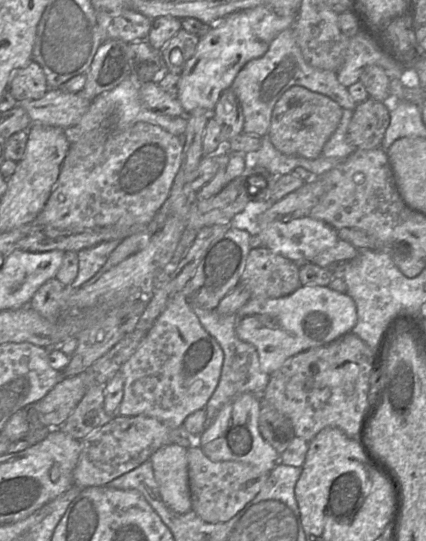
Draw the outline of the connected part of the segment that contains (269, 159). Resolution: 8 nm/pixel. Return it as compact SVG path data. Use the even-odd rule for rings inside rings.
M263 136L260 148L247 153L245 160L248 165L263 167L275 176L292 173L295 168L299 167L299 162L292 162L293 157L282 155L272 145L268 136Z

